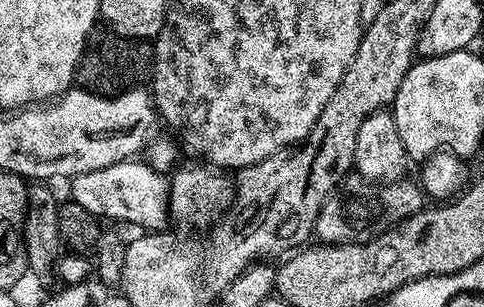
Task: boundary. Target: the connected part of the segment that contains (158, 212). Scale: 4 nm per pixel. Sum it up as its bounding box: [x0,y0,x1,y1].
[70,160,169,232]

